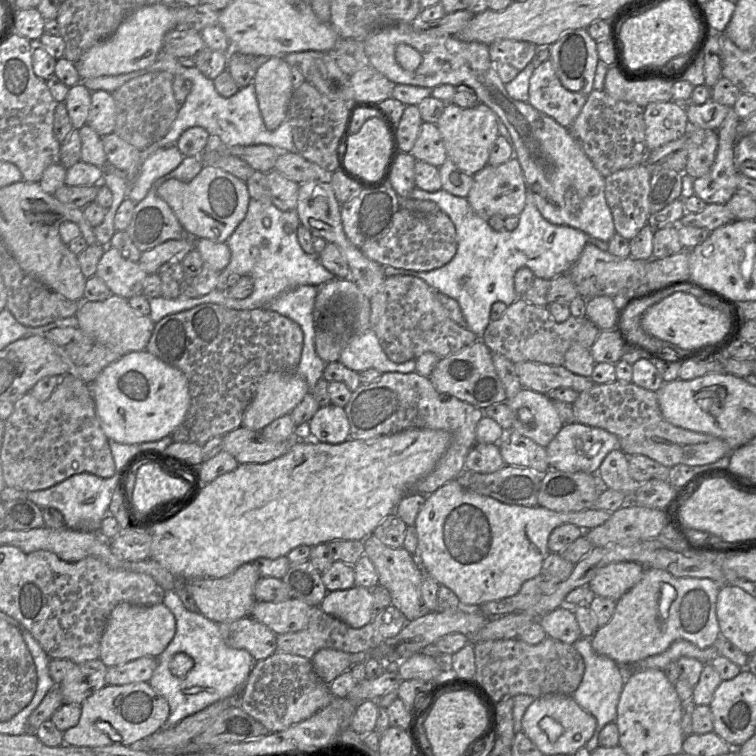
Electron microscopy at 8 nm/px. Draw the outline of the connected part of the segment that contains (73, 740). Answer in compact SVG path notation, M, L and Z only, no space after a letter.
M149 682L129 683L125 685L107 684L81 704L81 716L76 726L63 732L63 743L76 747L131 746L161 730L170 713L167 700L155 691Z

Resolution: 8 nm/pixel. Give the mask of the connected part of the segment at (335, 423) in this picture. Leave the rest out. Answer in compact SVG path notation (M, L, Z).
M330 404L319 408L309 425L313 441L339 444L349 439L350 425L343 407Z

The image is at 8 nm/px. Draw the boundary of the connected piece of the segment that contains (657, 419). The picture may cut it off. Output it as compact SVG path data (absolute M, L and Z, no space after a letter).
M632 382L594 384L579 393L573 403L575 422L599 427L615 434L620 449L627 455L641 454L669 468L677 464L702 466L729 456L729 444L710 434L699 433L675 426L665 420L660 410L658 395Z

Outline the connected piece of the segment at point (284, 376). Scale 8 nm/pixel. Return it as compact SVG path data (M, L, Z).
M270 372L258 384L246 409L242 427L261 431L292 410L310 392L306 381L296 372Z

